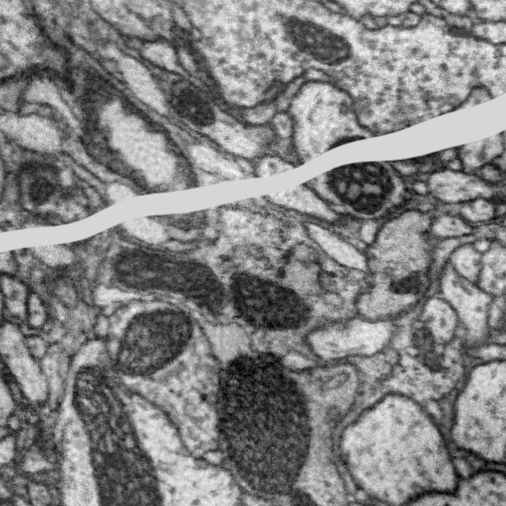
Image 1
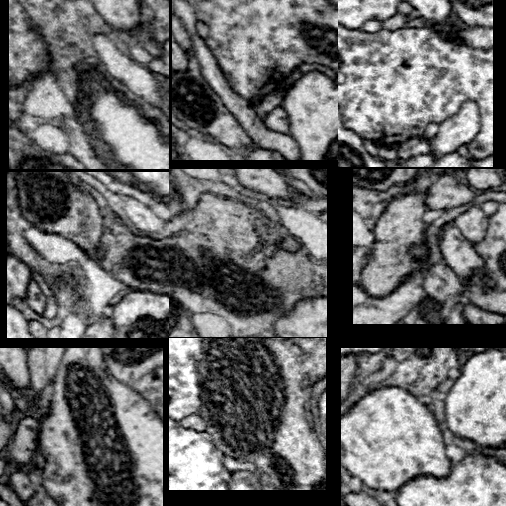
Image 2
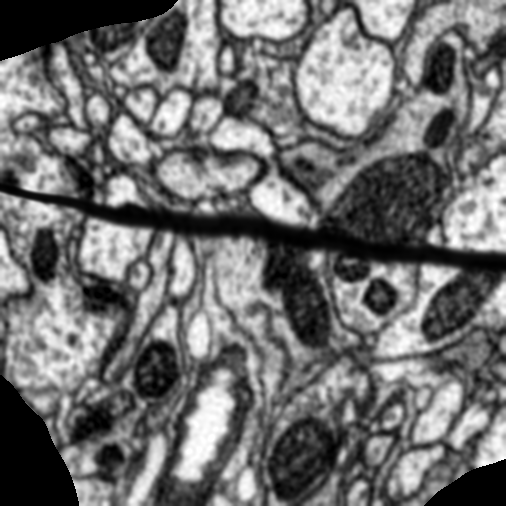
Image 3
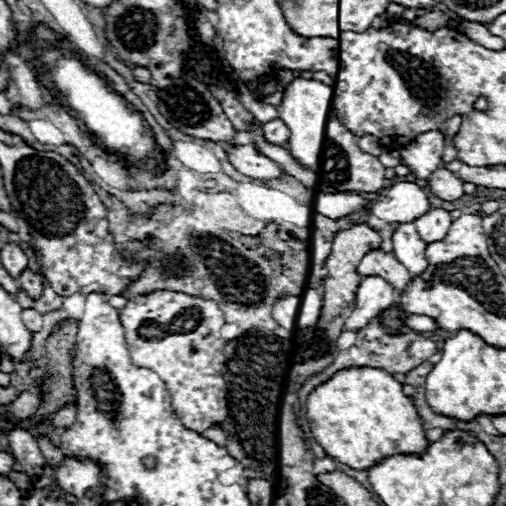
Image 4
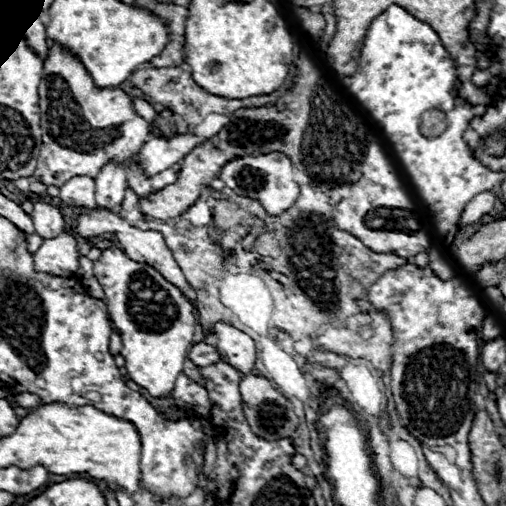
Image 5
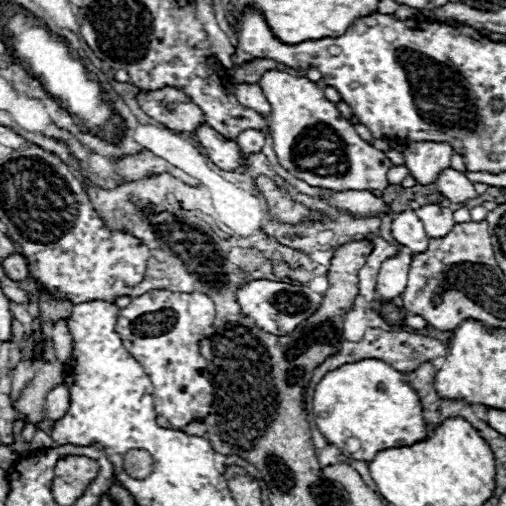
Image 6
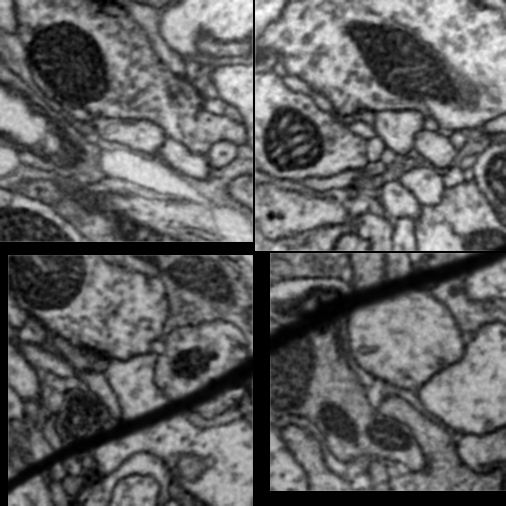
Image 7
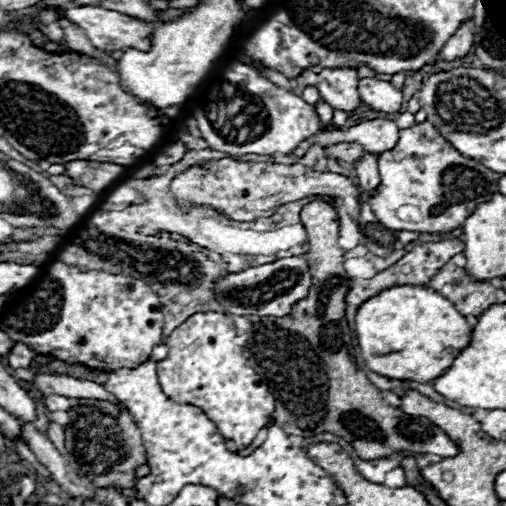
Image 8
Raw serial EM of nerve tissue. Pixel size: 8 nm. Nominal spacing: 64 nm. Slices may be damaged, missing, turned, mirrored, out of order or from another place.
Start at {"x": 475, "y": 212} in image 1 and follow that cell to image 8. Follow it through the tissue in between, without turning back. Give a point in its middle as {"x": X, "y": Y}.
{"x": 382, "y": 96}

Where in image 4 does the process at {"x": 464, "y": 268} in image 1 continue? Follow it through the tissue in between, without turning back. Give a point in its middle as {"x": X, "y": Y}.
{"x": 434, "y": 225}

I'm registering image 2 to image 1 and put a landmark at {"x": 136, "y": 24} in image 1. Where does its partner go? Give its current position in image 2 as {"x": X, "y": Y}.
{"x": 147, "y": 36}

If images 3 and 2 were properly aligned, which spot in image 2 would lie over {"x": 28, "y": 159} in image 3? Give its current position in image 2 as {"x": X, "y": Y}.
{"x": 434, "y": 100}

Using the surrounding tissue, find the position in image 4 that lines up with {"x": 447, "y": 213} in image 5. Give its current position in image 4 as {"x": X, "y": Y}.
{"x": 92, "y": 395}

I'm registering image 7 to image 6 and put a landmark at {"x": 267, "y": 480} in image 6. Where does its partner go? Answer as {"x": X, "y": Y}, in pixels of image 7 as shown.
{"x": 330, "y": 435}

